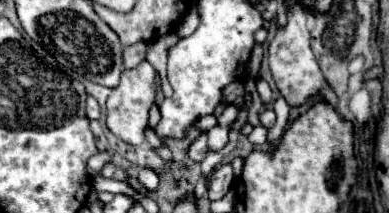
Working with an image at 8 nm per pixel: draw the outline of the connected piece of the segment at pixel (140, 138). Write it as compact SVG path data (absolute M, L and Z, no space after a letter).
M147 60L131 70L123 70L119 86L113 88L107 98L107 128L129 144L143 144L149 110L155 104L155 96L157 96L157 72Z

